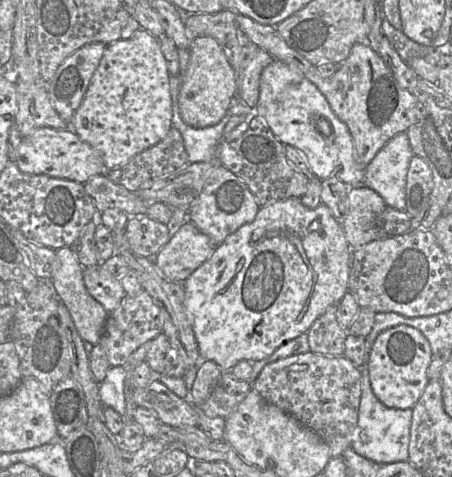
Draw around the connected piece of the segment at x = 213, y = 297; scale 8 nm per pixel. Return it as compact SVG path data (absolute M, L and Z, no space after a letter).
M292 197L261 207L252 222L244 224L217 245L209 258L183 283L185 307L198 344L200 357L214 361L223 371L230 371L241 360L249 362L263 360L284 343L307 333L316 319L325 313L328 308L337 306L348 292L351 253L352 249L346 241L341 222L333 217L326 205L321 203L315 209L308 209L301 203L300 198Z

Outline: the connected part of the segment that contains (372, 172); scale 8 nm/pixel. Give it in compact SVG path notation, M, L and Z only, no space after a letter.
M407 133L396 134L366 166L362 184L374 190L386 206L405 210L406 178L413 156Z

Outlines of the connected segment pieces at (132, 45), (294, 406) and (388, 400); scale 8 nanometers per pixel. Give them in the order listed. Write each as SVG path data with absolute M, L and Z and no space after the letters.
M139 28L130 38L108 44L70 127L100 154L106 173L165 138L172 128L172 99L170 74L159 39Z
M309 351L279 359L262 369L252 389L317 433L328 444L331 458L342 456L350 447L358 422L361 373L344 355L324 356Z
M401 324L382 332L366 362L374 395L388 408L412 409L430 381L428 368L432 359L430 344L419 330Z

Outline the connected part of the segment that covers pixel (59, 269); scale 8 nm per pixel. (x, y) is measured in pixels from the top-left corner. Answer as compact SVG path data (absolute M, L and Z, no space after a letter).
M70 247L56 250L56 270L51 279L62 303L68 308L75 327L83 341L96 346L102 336L103 329L109 313L87 291L83 279L84 267L77 260Z

